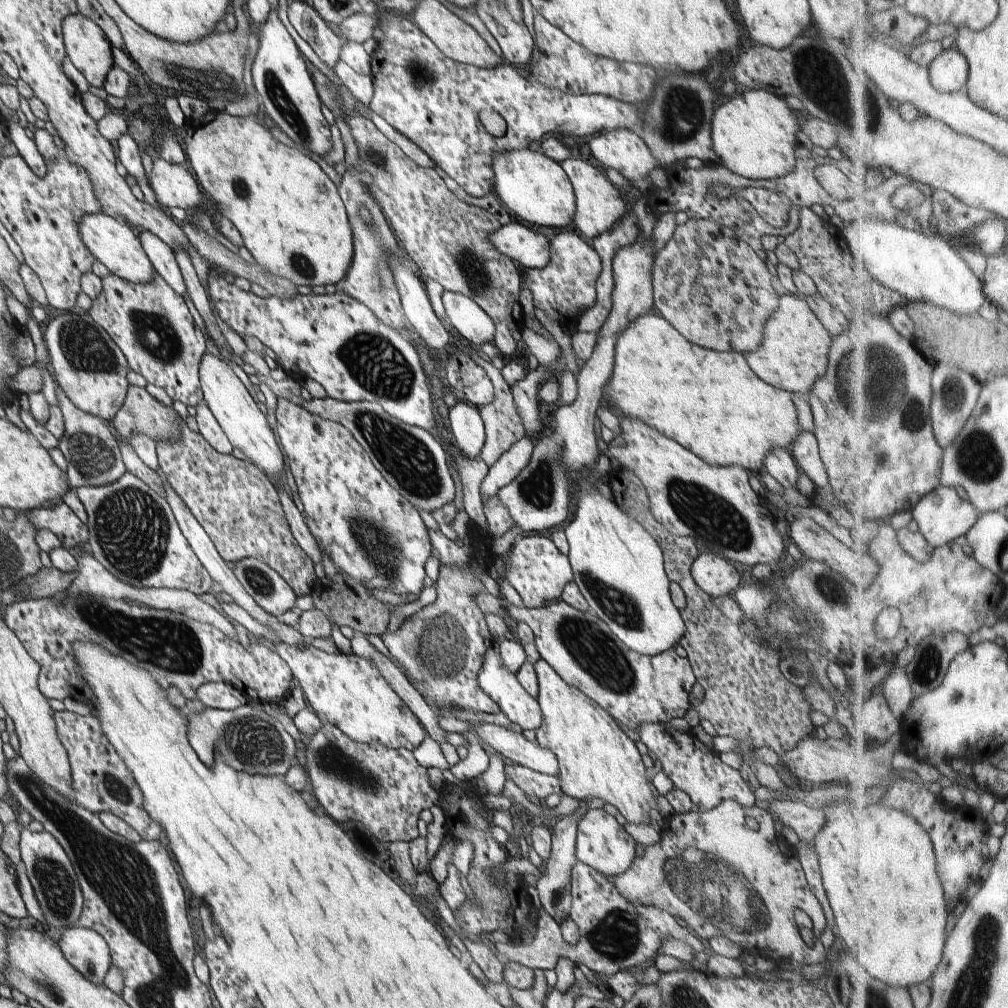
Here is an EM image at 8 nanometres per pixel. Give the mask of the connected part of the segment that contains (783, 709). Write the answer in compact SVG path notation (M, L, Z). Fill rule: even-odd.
M680 537L678 550L680 550L678 554L672 552L672 556L678 558L663 559L666 560L665 571L669 580L680 585L687 602L686 608L680 611L684 619L685 635L679 640L679 644L687 652L696 682L705 690L704 698L699 702L700 706L689 706L689 708L694 708L698 712L700 720L706 719L711 722L718 735L737 738L740 743L747 743L754 749L768 746L770 750L775 750L778 756L786 754L794 748L797 741L813 736L815 726L810 721L812 701L807 701L804 690L786 680L780 672L779 662L783 654L775 645L766 646L763 642L753 642L740 631L740 619L744 614L735 599L730 595L710 596L694 582L691 566L698 556L696 541L690 537Z

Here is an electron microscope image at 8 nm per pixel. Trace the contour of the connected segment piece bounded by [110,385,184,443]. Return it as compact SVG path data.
M130 385L123 405L110 424L120 438L129 440L134 433L146 433L157 443L160 439L179 440L182 421L172 407L152 398L145 388Z

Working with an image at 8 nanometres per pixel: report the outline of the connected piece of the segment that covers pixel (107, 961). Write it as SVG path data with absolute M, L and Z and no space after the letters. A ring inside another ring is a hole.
M68 927L57 942L68 962L90 982L102 985L112 966L111 950L105 938L86 927Z

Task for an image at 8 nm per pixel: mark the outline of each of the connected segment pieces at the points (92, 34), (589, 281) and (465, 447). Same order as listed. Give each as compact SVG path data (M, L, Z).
M80 12L67 16L62 28L67 57L92 86L102 88L115 64L104 31Z
M566 228L551 237L551 259L541 269L527 269L522 274L522 287L527 286L534 295L534 304L544 310L546 316L559 322L562 328L577 326L582 310L592 308L597 301L596 283L602 263L596 249L589 246L574 229Z
M457 400L457 403L449 408L448 426L450 430L451 440L458 451L460 451L468 459L476 459L485 443L485 426L479 413L479 406L470 404L466 400Z

